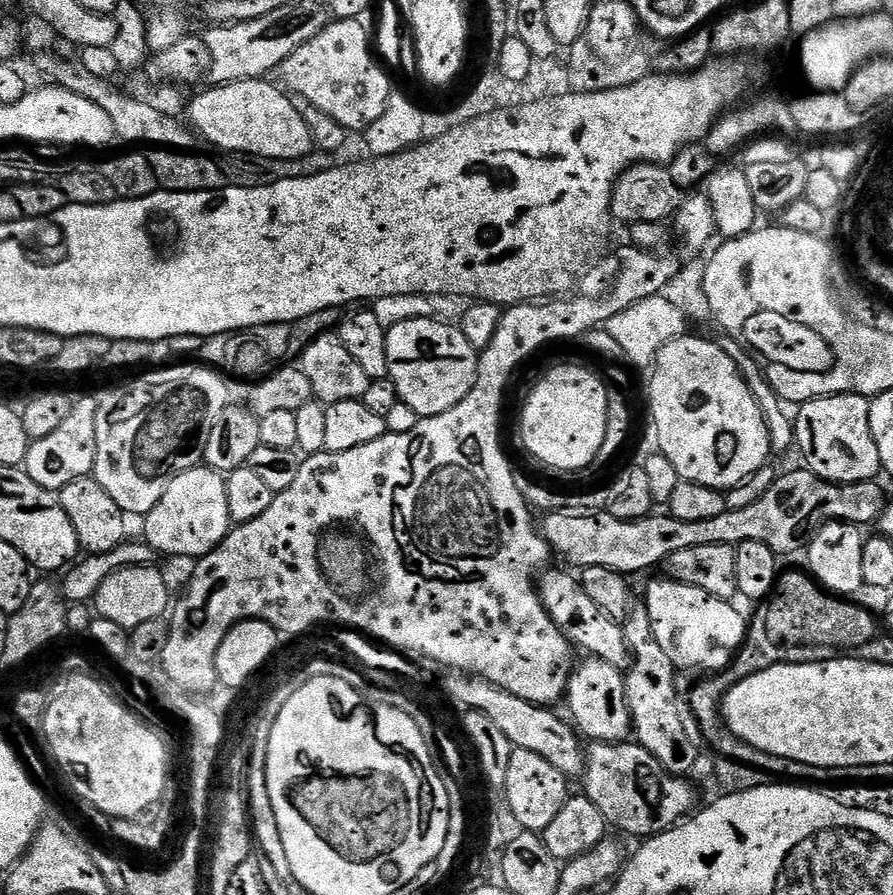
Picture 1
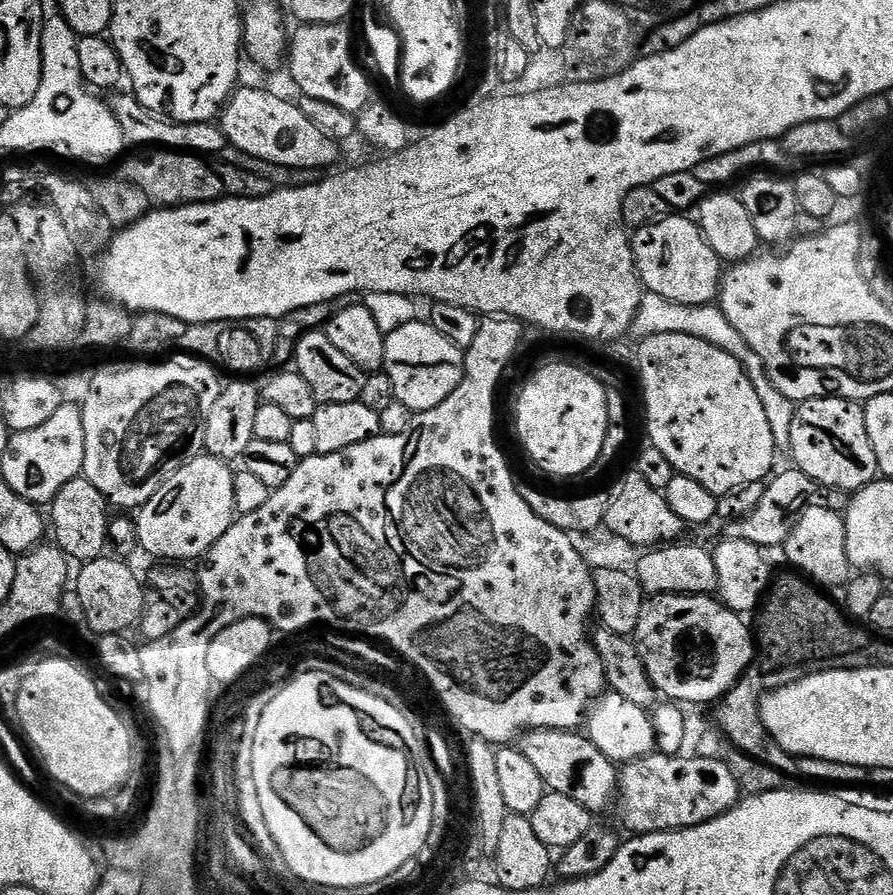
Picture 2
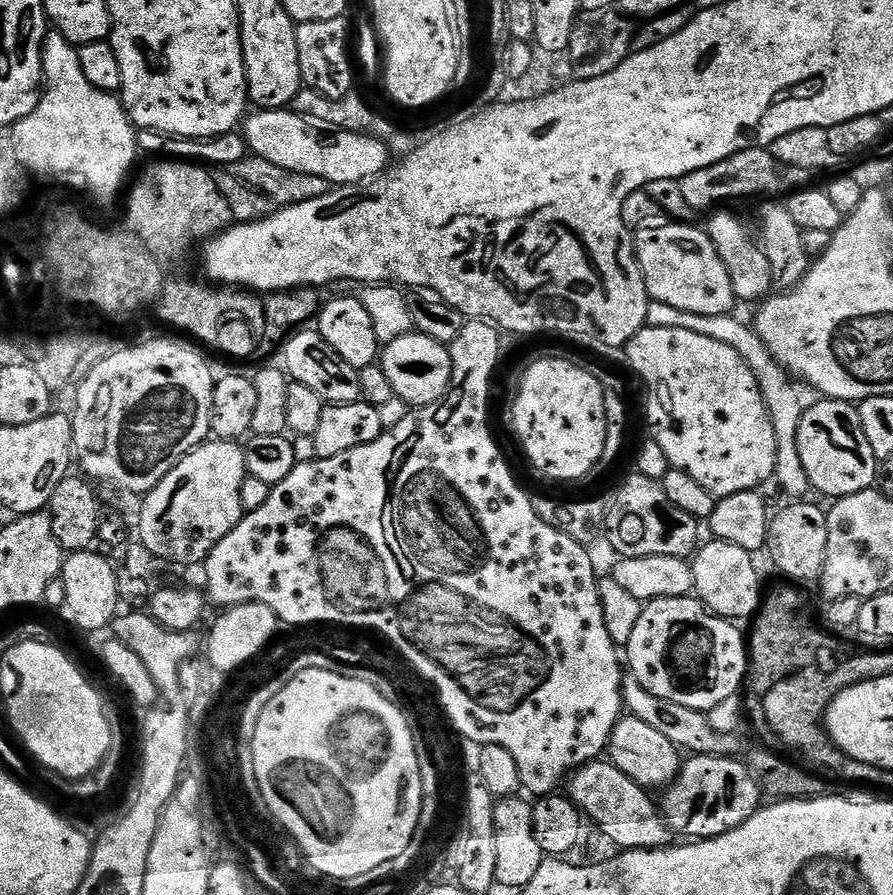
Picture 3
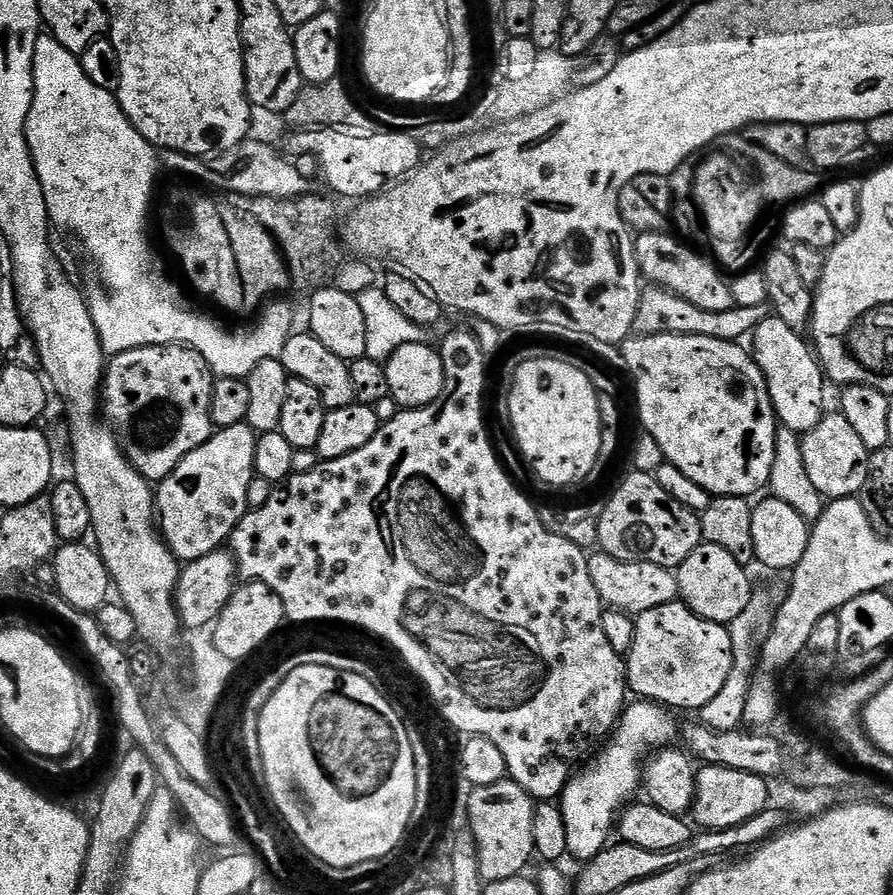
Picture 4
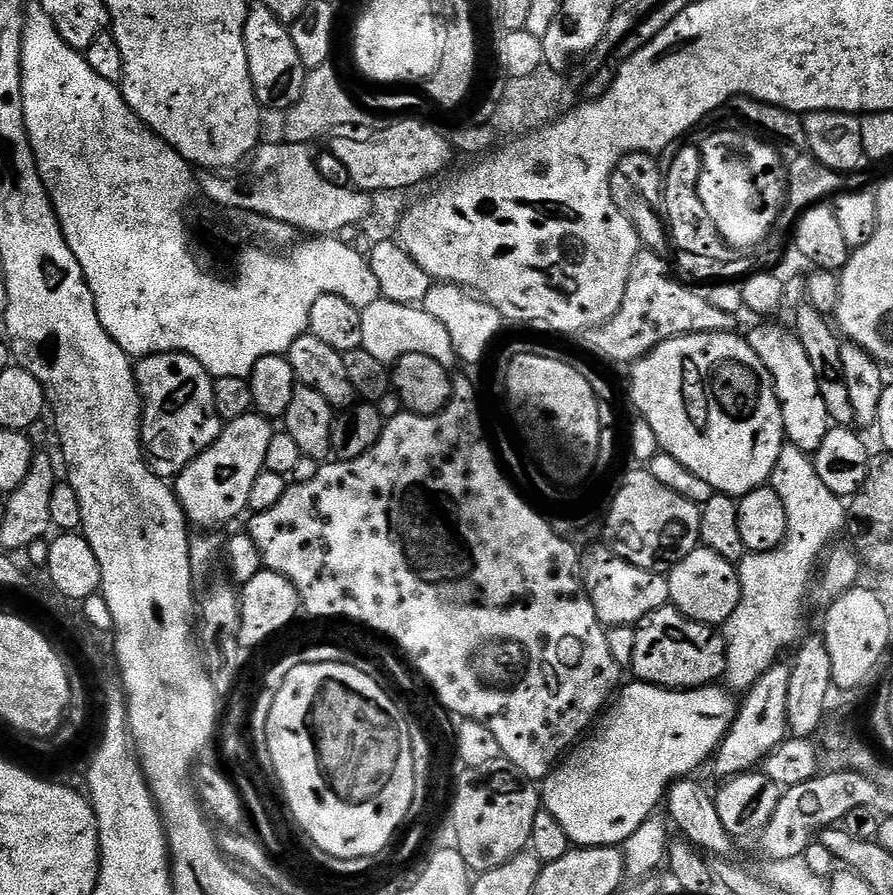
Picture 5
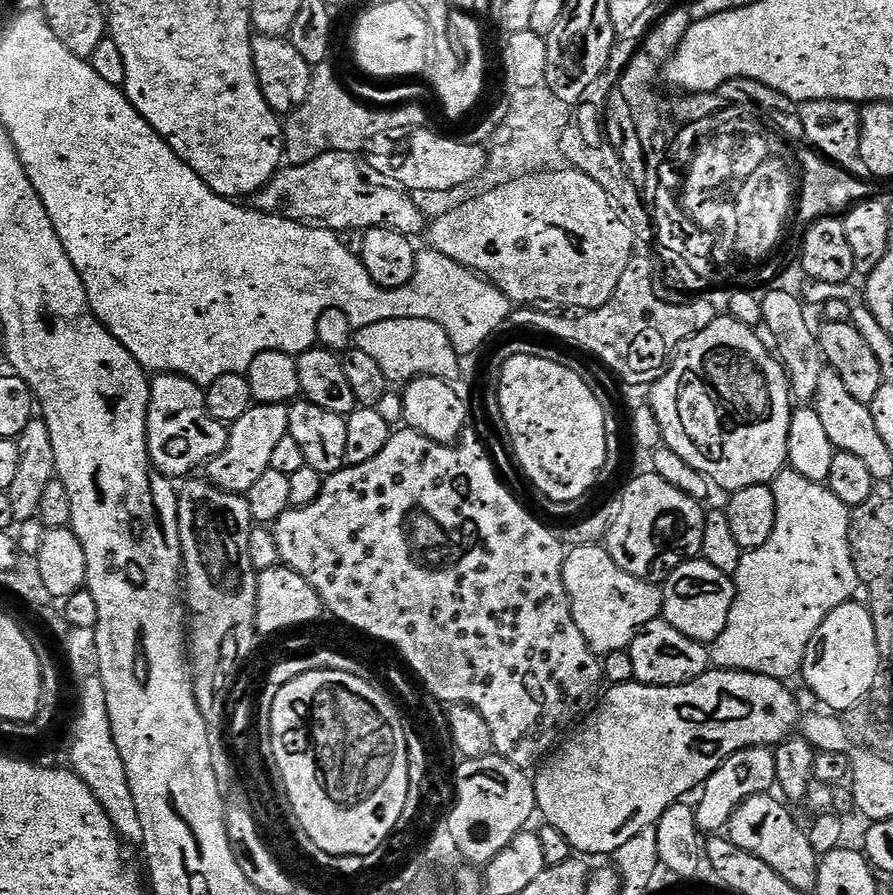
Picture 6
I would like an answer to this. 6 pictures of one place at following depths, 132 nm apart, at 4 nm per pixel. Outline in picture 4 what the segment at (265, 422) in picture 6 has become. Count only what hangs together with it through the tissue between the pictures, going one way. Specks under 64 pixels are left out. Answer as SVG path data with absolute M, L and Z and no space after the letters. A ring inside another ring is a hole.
M247 423L219 429L206 443L198 446L198 450L186 454L186 458L182 458L180 465L165 480L159 481L154 492L158 531L177 560L181 562L197 560L217 551L223 545L220 543L223 540L225 543L231 537L240 519L250 511L248 487L252 477L256 475L254 466L256 438L257 433L253 432Z

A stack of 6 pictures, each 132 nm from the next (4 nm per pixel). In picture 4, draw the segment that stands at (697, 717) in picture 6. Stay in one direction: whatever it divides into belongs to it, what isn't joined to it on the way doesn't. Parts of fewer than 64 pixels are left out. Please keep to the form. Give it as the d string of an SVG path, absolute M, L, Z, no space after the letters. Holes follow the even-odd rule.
M637 699L635 703L625 707L610 739L564 785L558 797L566 822L568 856L577 856L581 862L595 858L609 843L608 835L613 835L621 812L633 799L631 796L641 791L642 765L649 753L663 750L675 741L676 720L669 709L650 700Z

